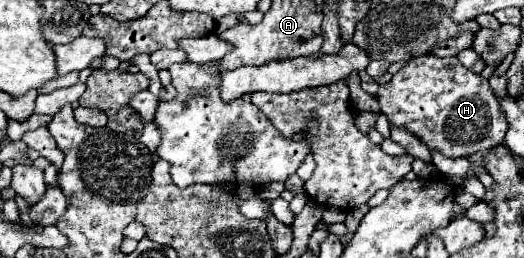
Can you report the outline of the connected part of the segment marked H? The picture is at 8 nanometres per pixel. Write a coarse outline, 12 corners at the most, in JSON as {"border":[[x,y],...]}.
{"border":[[456,57],[410,59],[378,101],[442,155],[496,147],[502,109]]}

